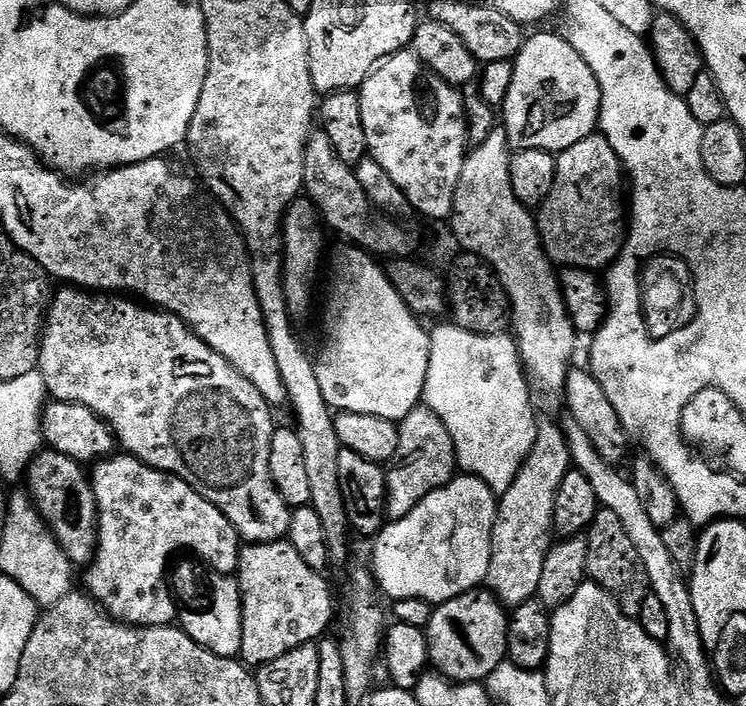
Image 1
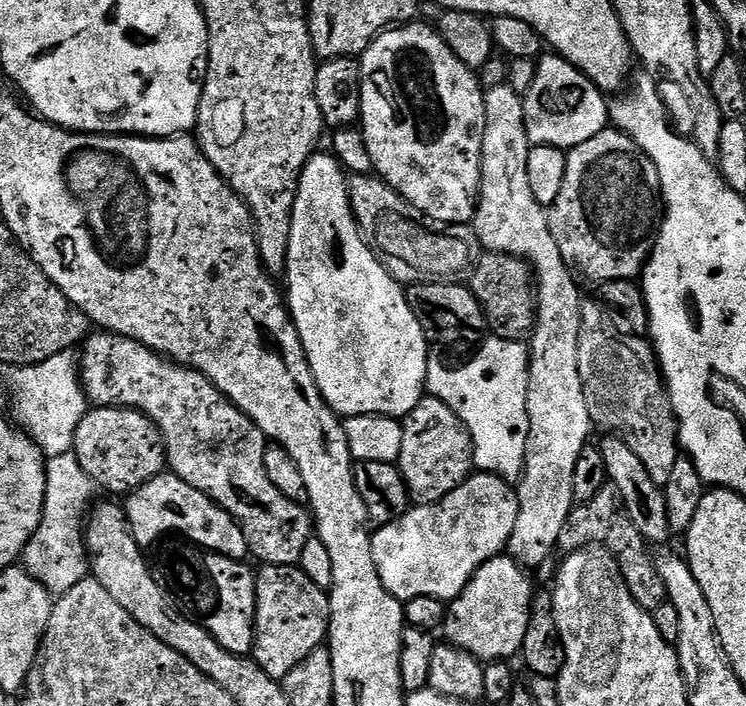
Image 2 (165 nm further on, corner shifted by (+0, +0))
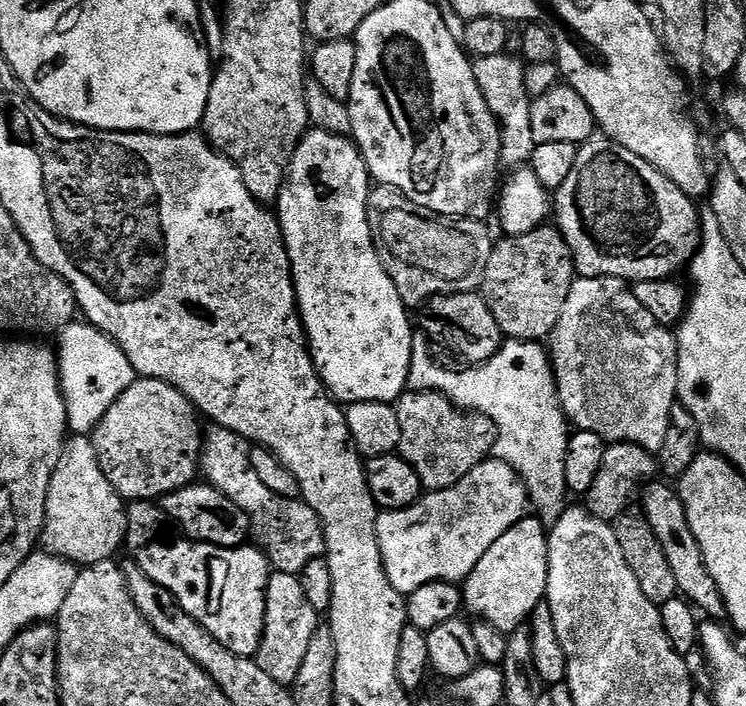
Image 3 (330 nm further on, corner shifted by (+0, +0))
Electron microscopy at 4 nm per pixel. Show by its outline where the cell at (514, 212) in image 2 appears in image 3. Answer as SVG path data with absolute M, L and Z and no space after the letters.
M507 54L479 57L472 66L478 90L482 90L482 98L486 98L490 114L494 114L500 124L500 159L505 165L527 165L537 146L534 126L530 126L533 97L529 96L526 90L525 67L523 59Z

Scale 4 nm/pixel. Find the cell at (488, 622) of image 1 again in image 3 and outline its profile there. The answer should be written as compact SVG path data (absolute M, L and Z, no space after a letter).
M525 515L524 519L519 520L486 554L482 554L482 559L478 561L478 566L468 575L468 579L463 581L462 591L464 594L464 606L470 613L476 615L477 621L494 626L506 634L523 628L529 623L532 612L539 604L545 603L548 591L548 537L549 529L544 529L544 524L535 515Z

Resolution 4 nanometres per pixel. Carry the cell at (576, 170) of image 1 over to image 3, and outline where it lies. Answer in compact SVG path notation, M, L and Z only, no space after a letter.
M607 138L596 139L589 139L587 142L579 145L576 161L574 162L574 170L570 170L566 182L562 182L562 186L554 194L554 224L559 229L561 235L564 236L566 246L572 252L575 271L580 276L585 276L586 278L618 278L619 280L629 282L638 280L667 280L675 277L677 275L676 271L683 264L685 267L700 248L702 216L699 211L696 213L696 208L692 205L695 204L693 197L687 196L678 185L670 182L670 178L666 178L654 166L650 166L650 162L646 162L646 158L638 158L638 154L626 150L626 146L622 146L618 142Z

